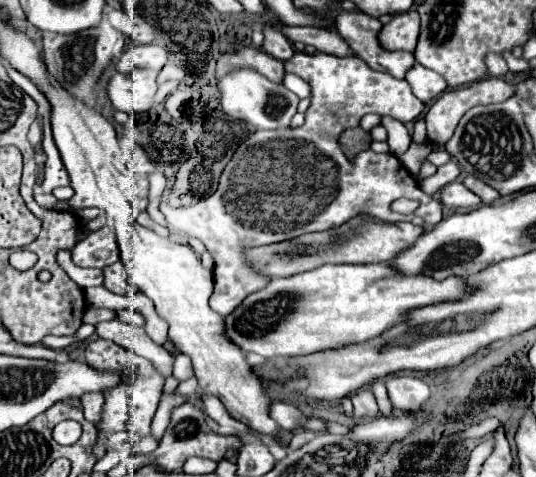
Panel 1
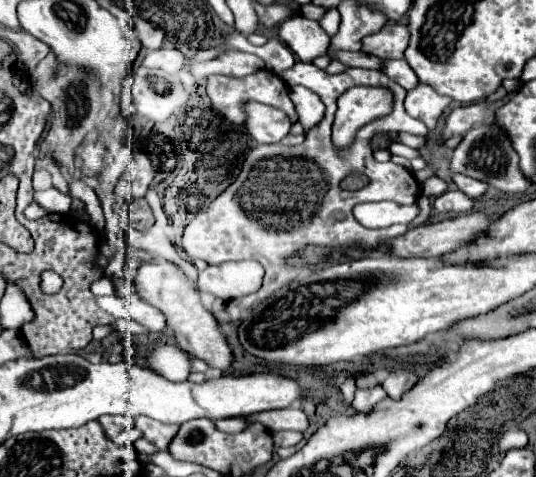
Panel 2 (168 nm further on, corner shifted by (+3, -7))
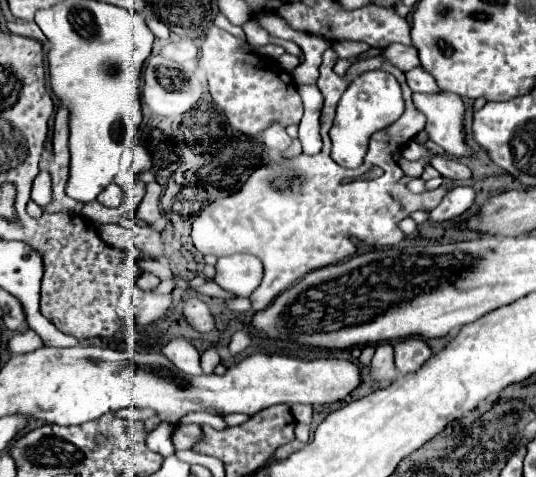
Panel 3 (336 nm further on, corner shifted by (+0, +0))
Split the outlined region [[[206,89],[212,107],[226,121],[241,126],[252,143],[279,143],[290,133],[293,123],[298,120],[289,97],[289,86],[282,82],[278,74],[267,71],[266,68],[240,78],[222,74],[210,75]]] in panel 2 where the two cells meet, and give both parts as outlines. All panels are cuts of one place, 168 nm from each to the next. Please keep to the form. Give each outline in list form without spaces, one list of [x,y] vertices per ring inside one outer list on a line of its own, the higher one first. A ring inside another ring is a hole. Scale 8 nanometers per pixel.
[[[266,68],[240,78],[229,77],[222,74],[210,75],[210,77],[208,77],[208,83],[206,83],[206,89],[208,89],[208,97],[210,97],[210,101],[212,101],[212,107],[218,111],[226,121],[236,123],[236,126],[242,127],[245,121],[242,104],[244,104],[246,100],[258,101],[265,103],[265,105],[273,105],[273,107],[281,108],[282,111],[290,116],[292,123],[298,120],[295,107],[289,97],[289,86],[286,85],[286,82],[282,82],[278,74],[274,74],[273,71],[267,71]]]
[[[246,100],[242,104],[242,109],[245,114],[242,128],[247,132],[252,143],[279,143],[291,131],[293,123],[290,116],[281,108]]]

